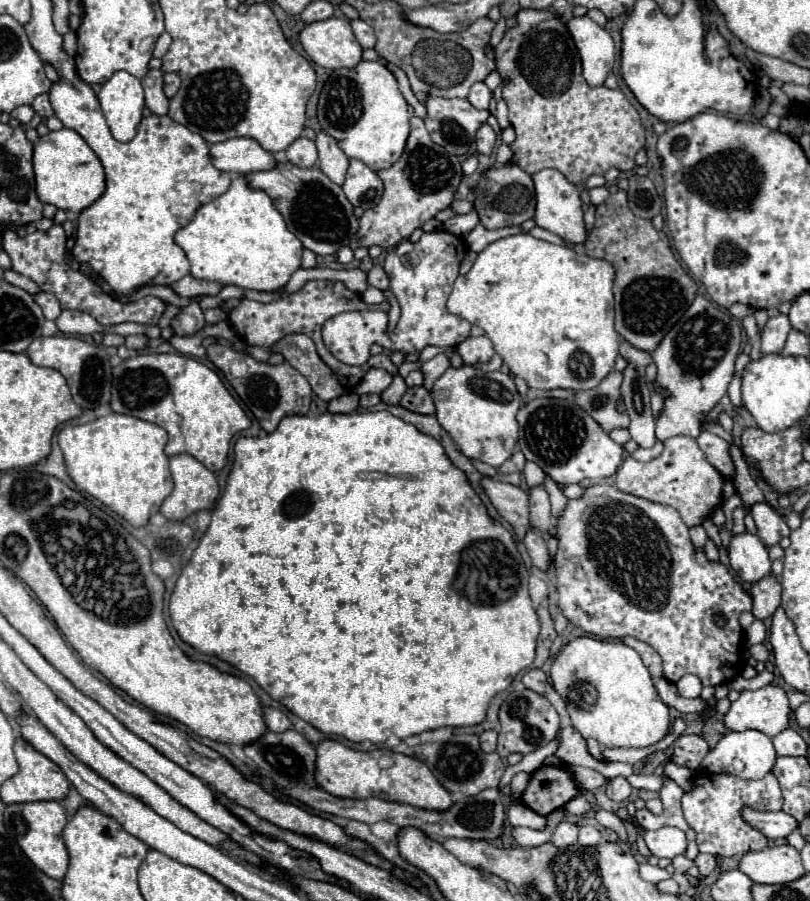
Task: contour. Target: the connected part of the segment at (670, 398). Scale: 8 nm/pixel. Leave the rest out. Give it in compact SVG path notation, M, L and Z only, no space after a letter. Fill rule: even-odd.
M697 296L685 316L665 334L665 340L651 352L657 366L655 390L663 396L663 410L657 418L659 440L673 436L697 438L707 414L727 392L733 376L733 364L741 348L741 328L737 318L719 310L705 296ZM717 320L717 322L715 322Z

